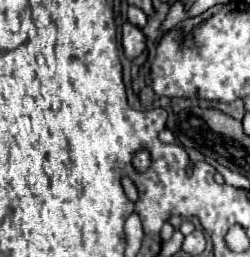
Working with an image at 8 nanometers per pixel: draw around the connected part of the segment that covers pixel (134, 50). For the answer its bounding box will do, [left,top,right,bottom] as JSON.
[121,22,145,60]

